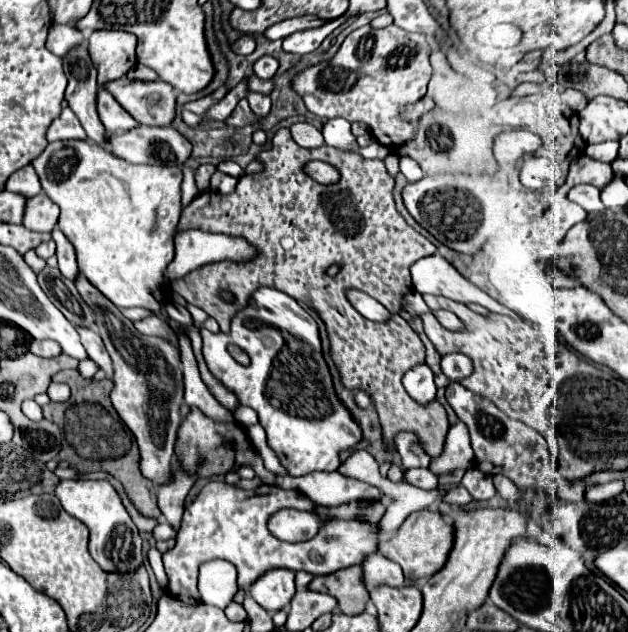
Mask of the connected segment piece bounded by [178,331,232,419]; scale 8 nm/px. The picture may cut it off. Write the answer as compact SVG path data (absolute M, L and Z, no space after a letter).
M178 333L180 337L180 357L182 357L182 369L184 369L184 401L190 405L190 407L196 407L200 409L206 417L210 419L230 419L230 411L224 409L206 389L206 385L202 383L200 379L200 373L198 373L198 365L196 365L196 359L194 359L194 353L192 353L192 345L190 345L190 339L186 333Z

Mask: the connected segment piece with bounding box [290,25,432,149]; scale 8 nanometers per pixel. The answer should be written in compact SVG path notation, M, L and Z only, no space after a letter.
M370 25L360 27L352 31L344 43L340 45L338 53L330 61L320 61L312 67L302 69L292 81L290 87L304 97L306 107L324 119L334 119L334 117L344 117L350 123L354 121L364 121L372 135L378 139L378 143L396 149L404 145L408 139L414 135L414 127L398 119L398 109L408 103L416 103L426 95L426 85L432 77L432 65L430 65L430 45L424 35L420 33L406 33L404 29L398 29L396 25L390 25L386 29L372 29Z

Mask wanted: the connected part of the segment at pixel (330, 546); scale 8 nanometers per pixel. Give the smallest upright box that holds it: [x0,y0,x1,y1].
[164,481,386,605]

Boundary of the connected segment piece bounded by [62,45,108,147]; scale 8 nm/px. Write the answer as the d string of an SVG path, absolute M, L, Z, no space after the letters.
M80 45L74 51L70 51L62 59L62 63L64 63L64 73L68 77L66 101L68 101L70 109L80 119L88 139L106 147L108 133L106 133L106 129L98 117L98 109L96 109L96 95L98 95L96 69L90 61L86 45Z

